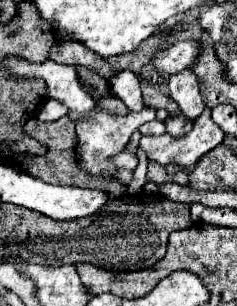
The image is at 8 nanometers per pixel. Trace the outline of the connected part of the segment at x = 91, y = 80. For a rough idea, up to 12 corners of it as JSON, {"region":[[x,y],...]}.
{"region":[[77,66],[81,80],[93,86],[97,96],[111,96],[105,78],[85,66]]}

